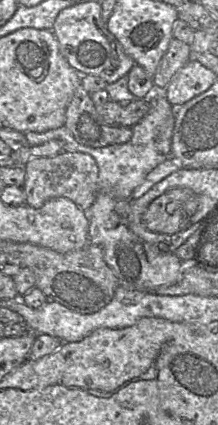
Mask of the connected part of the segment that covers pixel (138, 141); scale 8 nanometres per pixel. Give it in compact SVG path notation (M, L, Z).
M155 85L148 101L150 104L148 112L132 127L132 137L126 143L101 148L85 146L78 143L64 125L46 132L26 132L25 138L30 146L54 139L59 140L62 142L64 152L82 152L91 155L99 168L98 192L119 200L130 200L133 191L143 183L149 172L171 156L176 108L166 99L164 89L157 89Z

